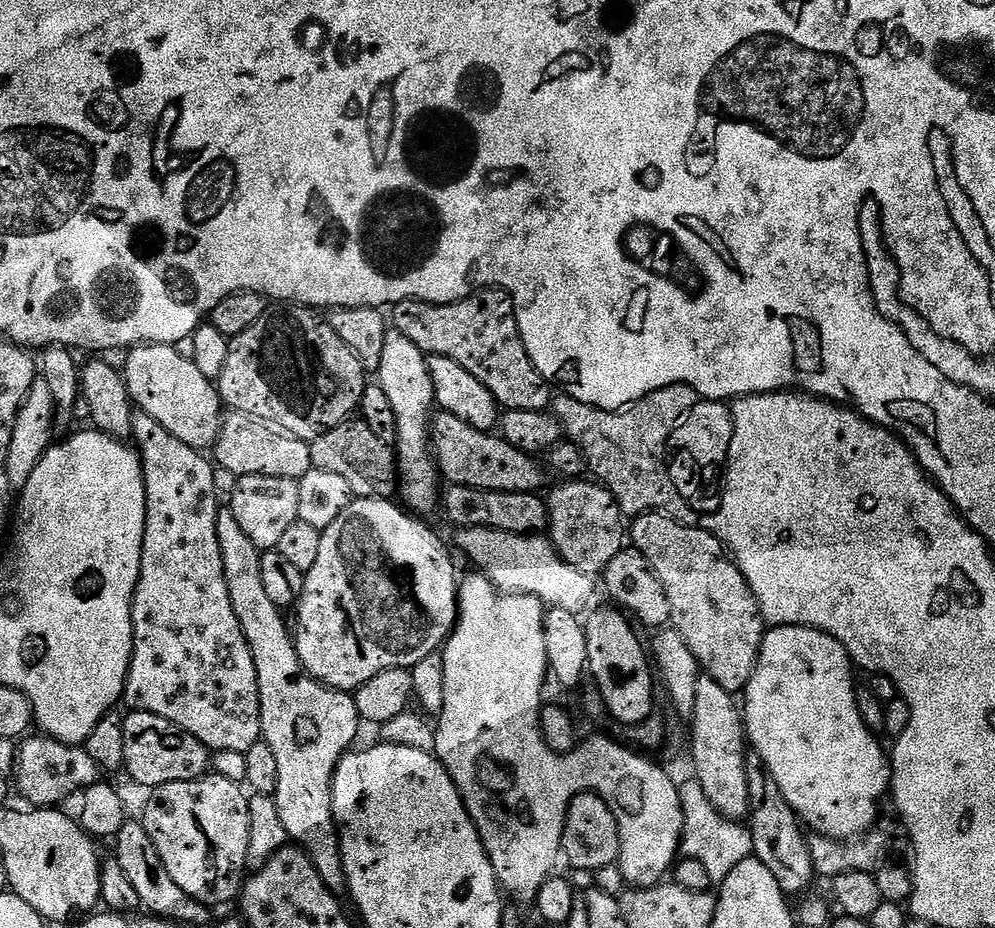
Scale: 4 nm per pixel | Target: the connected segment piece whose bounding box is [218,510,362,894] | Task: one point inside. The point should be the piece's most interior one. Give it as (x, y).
(310, 727)

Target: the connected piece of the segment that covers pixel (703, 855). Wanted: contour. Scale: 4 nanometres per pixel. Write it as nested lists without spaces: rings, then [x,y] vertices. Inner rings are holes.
[[[694,778],[679,783],[679,801],[683,806],[683,838],[681,855],[702,862],[714,884],[724,882],[737,864],[753,855],[751,831],[737,821],[726,819],[706,796],[705,790]]]

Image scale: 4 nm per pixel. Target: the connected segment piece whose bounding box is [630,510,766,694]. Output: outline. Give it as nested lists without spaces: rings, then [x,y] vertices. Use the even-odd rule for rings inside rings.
[[[648,510],[630,524],[630,540],[642,555],[648,559],[652,573],[662,582],[666,598],[670,602],[670,624],[686,638],[690,654],[700,663],[703,675],[708,676],[722,690],[733,694],[743,693],[756,669],[756,659],[760,656],[760,647],[764,641],[766,621],[756,601],[756,595],[750,590],[746,578],[728,555],[723,544],[714,538],[702,526],[691,528],[688,524],[679,524],[671,520],[668,514],[660,510]]]

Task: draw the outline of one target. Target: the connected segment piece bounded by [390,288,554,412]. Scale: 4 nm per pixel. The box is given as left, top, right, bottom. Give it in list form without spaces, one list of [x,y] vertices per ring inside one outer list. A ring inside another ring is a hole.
[[[503,288],[477,290],[465,300],[455,300],[452,304],[404,300],[391,305],[390,324],[428,356],[454,358],[458,366],[470,370],[470,374],[494,394],[501,409],[543,412],[553,403],[553,385],[529,358],[522,342],[516,307]]]

